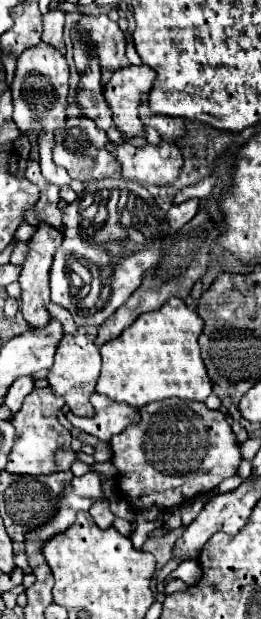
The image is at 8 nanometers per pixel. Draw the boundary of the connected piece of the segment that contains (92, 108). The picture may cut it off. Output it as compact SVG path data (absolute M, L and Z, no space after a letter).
M96 63L88 67L88 75L80 77L78 103L82 105L84 115L94 119L102 131L108 131L110 127L114 127L112 109L108 107L108 101L104 97L102 83L100 83L100 71L96 71Z

